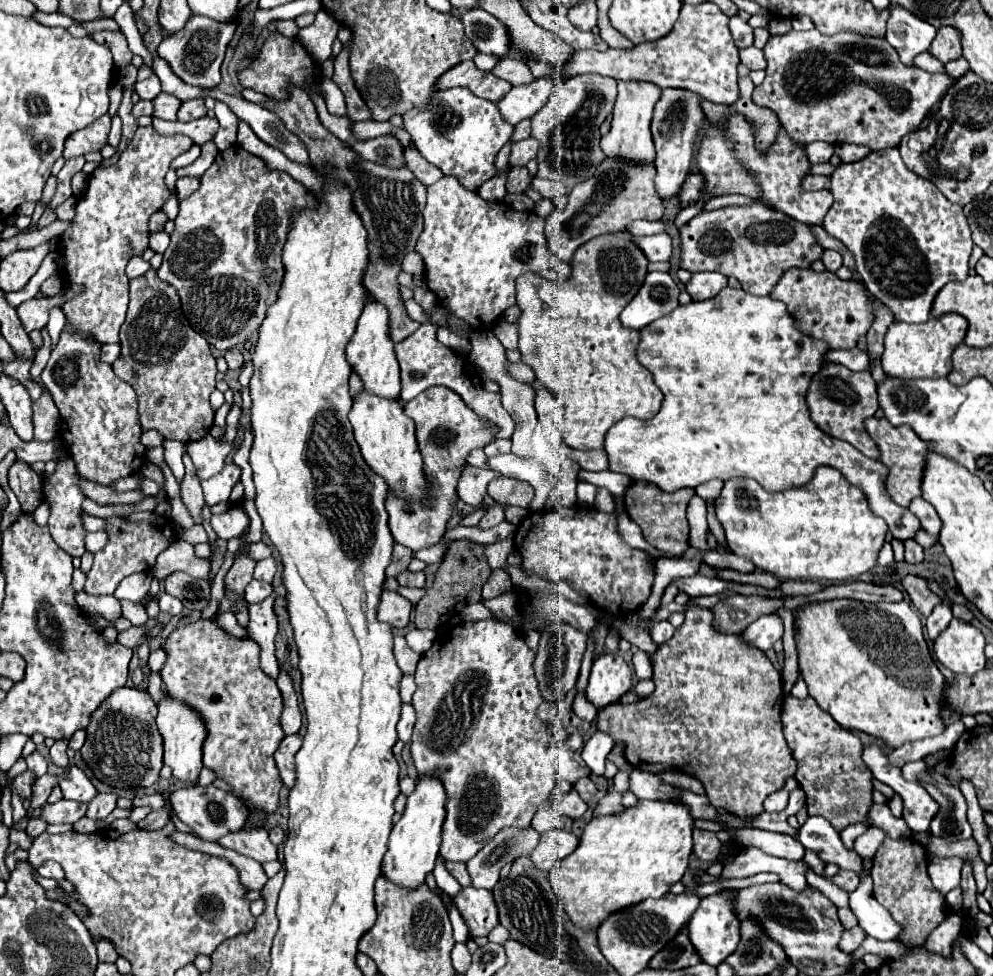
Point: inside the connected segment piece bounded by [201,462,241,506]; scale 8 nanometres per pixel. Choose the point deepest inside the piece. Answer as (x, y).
(217, 489)

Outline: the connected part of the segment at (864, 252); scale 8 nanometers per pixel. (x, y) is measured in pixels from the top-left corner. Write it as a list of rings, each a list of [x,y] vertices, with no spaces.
[[[887,148],[887,150],[877,150],[877,152],[871,152],[867,158],[859,160],[859,162],[851,162],[851,164],[839,164],[835,168],[835,172],[831,174],[831,186],[829,186],[831,194],[835,196],[835,204],[829,208],[825,220],[823,220],[823,228],[839,238],[845,248],[853,254],[855,258],[855,264],[857,264],[857,272],[861,276],[861,280],[865,282],[865,286],[871,290],[871,294],[875,294],[875,298],[879,302],[883,302],[885,306],[891,308],[891,312],[895,314],[895,320],[899,322],[927,322],[929,318],[929,312],[931,312],[931,304],[933,304],[933,298],[937,296],[937,292],[951,280],[965,280],[967,278],[967,272],[969,272],[969,256],[971,256],[971,248],[973,248],[973,240],[971,240],[971,230],[969,230],[969,224],[967,224],[967,218],[963,214],[963,208],[949,202],[941,192],[939,188],[933,184],[933,182],[927,182],[927,178],[919,178],[917,174],[911,174],[911,170],[907,170],[907,166],[903,164],[901,160],[901,154],[897,148]]]

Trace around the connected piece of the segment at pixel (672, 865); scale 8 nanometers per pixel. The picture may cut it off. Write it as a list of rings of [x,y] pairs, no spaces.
[[[637,800],[635,806],[623,808],[621,812],[595,816],[585,826],[579,848],[565,860],[557,862],[557,866],[551,870],[551,886],[563,902],[565,912],[577,926],[597,928],[609,912],[637,904],[645,898],[661,898],[675,882],[683,878],[693,852],[693,830],[695,818],[679,800]]]

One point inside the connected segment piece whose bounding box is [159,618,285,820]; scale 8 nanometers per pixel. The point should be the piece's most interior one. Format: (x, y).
(219, 676)

